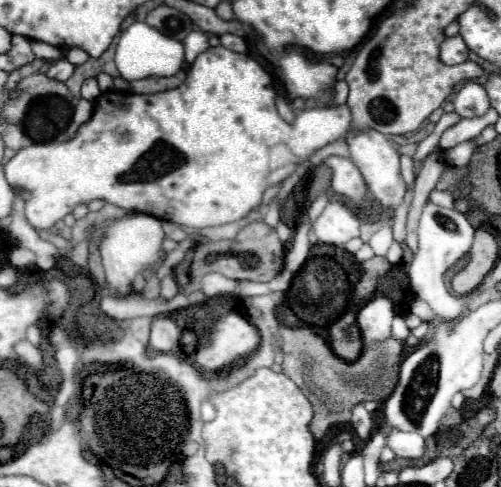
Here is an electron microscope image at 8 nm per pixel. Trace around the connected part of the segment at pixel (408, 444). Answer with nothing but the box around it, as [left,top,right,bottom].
[388,431,426,459]

